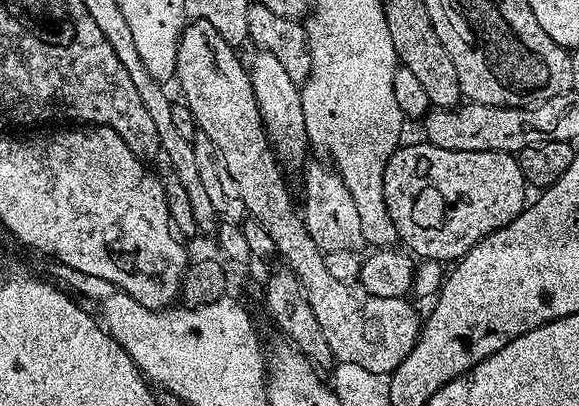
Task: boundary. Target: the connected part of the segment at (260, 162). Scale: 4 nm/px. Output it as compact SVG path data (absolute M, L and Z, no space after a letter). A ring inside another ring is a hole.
M229 42L226 46L209 46L209 48L211 48L211 66L213 66L213 86L179 84L180 91L186 98L184 101L187 103L187 108L193 113L196 127L200 133L209 136L216 147L223 152L224 160L231 176L235 179L236 187L239 188L239 196L243 198L248 215L267 230L267 235L271 236L277 245L280 257L285 257L284 263L300 280L301 287L304 288L307 300L311 304L311 312L315 312L315 320L319 320L321 331L334 359L337 362L359 364L359 368L367 368L367 372L372 374L382 376L392 374L399 368L399 364L403 364L403 360L407 360L421 337L422 315L421 317L417 315L417 310L409 303L408 297L375 296L363 289L360 284L334 280L331 272L327 272L325 254L317 247L317 241L306 227L302 215L298 211L297 214L293 211L293 198L285 187L284 176L281 175L283 166L265 132L265 123L261 120L261 113L253 95L246 63L243 58L241 62L240 56L236 54L234 43Z

